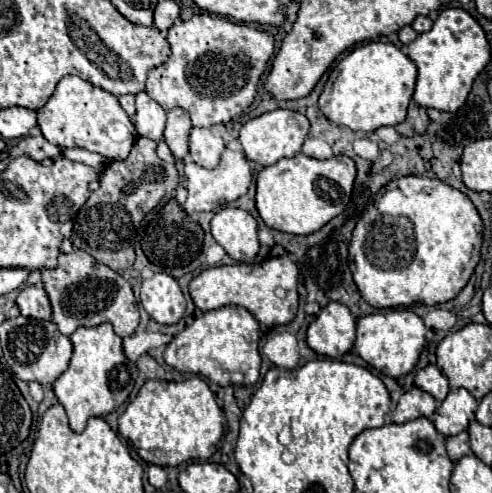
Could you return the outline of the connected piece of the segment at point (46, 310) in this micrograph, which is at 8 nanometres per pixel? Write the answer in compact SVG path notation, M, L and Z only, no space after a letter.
M42 286L22 288L16 298L16 304L18 304L18 310L22 316L36 318L36 320L50 320L50 316L52 316L50 300Z

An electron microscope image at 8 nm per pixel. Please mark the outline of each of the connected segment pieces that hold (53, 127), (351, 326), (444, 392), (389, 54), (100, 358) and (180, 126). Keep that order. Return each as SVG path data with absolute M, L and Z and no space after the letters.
M66 76L58 82L50 100L38 110L38 128L44 138L62 148L86 148L108 160L128 158L138 134L118 98L78 76Z
M330 302L308 326L308 346L322 356L338 358L352 348L354 334L356 320L348 306L342 302Z
M428 364L426 368L418 370L414 382L416 382L416 386L420 390L432 394L436 400L444 400L448 396L448 392L450 392L446 374L438 366L434 366L434 364Z
M368 42L354 48L338 62L318 98L318 108L338 126L346 126L354 132L374 132L380 126L396 126L406 118L414 84L416 66L408 56L404 56L394 44Z
M110 324L78 328L70 340L74 344L74 354L68 370L54 382L54 394L68 414L72 432L80 434L88 418L106 416L126 402L138 378L138 368L124 356L122 338L116 336Z
M174 108L168 112L168 122L164 130L164 142L172 150L174 158L184 160L188 156L188 134L190 134L190 118L182 108Z

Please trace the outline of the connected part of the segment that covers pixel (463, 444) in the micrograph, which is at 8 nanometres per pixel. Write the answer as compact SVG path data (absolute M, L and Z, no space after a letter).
M460 432L456 436L448 436L446 438L446 450L448 450L448 456L450 456L452 462L460 460L462 456L472 454L470 440L468 440L468 432Z

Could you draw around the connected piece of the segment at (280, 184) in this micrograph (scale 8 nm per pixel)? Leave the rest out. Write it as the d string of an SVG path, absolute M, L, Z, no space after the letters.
M296 154L294 158L282 158L276 164L264 168L256 176L256 210L264 224L272 230L288 234L312 234L320 226L328 224L336 214L342 214L350 202L352 184L356 178L354 160L348 156L334 156L328 160L308 158Z

